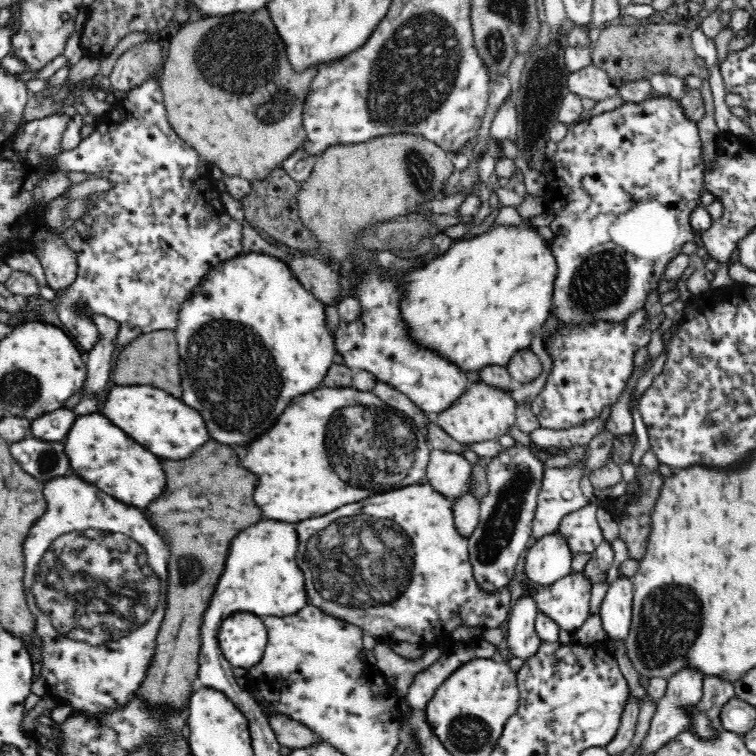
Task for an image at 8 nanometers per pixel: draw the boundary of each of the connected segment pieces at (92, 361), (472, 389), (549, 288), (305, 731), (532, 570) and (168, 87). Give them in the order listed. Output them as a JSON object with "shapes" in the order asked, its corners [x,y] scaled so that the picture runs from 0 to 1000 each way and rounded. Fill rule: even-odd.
{"shapes":[[[[124,415],[122,427],[130,433],[132,447],[127,450],[124,463],[119,463],[116,468],[116,500],[111,505],[111,516],[114,516],[114,526],[124,526],[132,524],[143,505],[146,505],[146,489],[148,489],[148,466],[155,466],[157,459],[153,458],[153,444],[157,429],[135,415]]],[[[635,501],[619,508],[614,521],[595,540],[574,550],[574,554],[593,577],[614,589],[640,582],[659,583],[661,577],[672,574],[675,566],[683,562],[683,530],[669,516],[656,513]]],[[[701,298],[689,299],[659,299],[644,304],[643,307],[624,312],[619,317],[606,317],[587,336],[579,337],[549,358],[526,364],[522,373],[536,376],[534,389],[528,399],[529,419],[536,429],[538,442],[546,447],[548,454],[578,466],[585,474],[601,481],[611,492],[635,492],[640,484],[672,484],[675,474],[683,470],[688,463],[693,464],[701,458],[704,447],[717,437],[724,421],[729,415],[733,369],[737,361],[737,349],[733,337],[728,335],[728,323],[717,315],[709,302]]],[[[365,943],[353,947],[353,952],[372,987],[380,987],[384,991],[402,989],[426,981],[415,968],[410,967],[410,963],[406,963],[394,952],[388,952],[381,946],[368,946]]],[[[737,704],[705,714],[697,726],[693,757],[706,775],[728,775],[751,762],[757,754],[758,731],[753,720]]],[[[354,13],[339,16],[339,19],[304,19],[304,21],[288,21],[288,24],[270,24],[261,28],[249,28],[241,32],[235,42],[225,52],[225,62],[222,63],[222,75],[216,85],[214,98],[210,101],[210,110],[216,122],[217,140],[221,146],[221,157],[226,168],[234,175],[234,179],[247,188],[254,196],[258,196],[265,206],[276,217],[283,217],[294,225],[294,230],[299,233],[317,233],[331,241],[351,238],[354,230],[365,221],[370,221],[393,196],[399,193],[399,188],[405,185],[405,173],[401,165],[401,153],[403,130],[407,124],[410,111],[418,101],[421,90],[410,87],[402,95],[392,98],[384,90],[384,82],[376,71],[376,58],[370,53],[370,46],[364,33],[360,34],[358,21],[354,21]]]]}

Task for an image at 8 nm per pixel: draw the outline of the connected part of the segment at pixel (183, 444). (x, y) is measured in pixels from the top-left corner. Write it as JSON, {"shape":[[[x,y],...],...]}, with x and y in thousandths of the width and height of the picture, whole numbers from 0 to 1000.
{"shape":[[[151,511],[146,516],[143,532],[135,540],[135,548],[213,608],[246,607],[259,593],[278,582],[278,573],[272,570],[272,557],[267,553],[267,546],[246,537],[241,529],[225,524],[212,513]]]}

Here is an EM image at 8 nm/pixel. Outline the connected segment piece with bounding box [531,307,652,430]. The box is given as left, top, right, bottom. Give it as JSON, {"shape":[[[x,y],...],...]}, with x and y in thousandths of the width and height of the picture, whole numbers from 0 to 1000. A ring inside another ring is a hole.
{"shape":[[[847,407],[825,427],[804,429],[787,427],[786,430],[769,430],[759,435],[742,435],[738,442],[718,448],[720,463],[730,474],[730,488],[718,516],[702,532],[702,542],[712,553],[714,563],[733,569],[746,569],[755,563],[771,562],[771,558],[792,552],[799,537],[808,537],[817,529],[817,525],[829,512],[829,503],[833,500],[839,487],[839,468],[844,460],[854,460],[860,452],[860,431],[853,429],[853,409]]]}

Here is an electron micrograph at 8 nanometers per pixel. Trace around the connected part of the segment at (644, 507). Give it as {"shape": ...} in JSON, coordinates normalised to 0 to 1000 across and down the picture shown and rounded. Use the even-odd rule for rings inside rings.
{"shape":[[[847,614],[843,616],[839,634],[840,640],[845,643],[843,649],[825,652],[823,656],[815,659],[810,667],[791,667],[799,675],[813,680],[819,692],[819,712],[827,717],[835,743],[836,741],[849,741],[849,737],[854,733],[857,713],[862,698],[860,680],[862,680],[865,667],[868,667],[868,661],[873,656],[873,646],[878,640],[878,632],[870,620],[866,624],[861,624],[857,616]]]}

